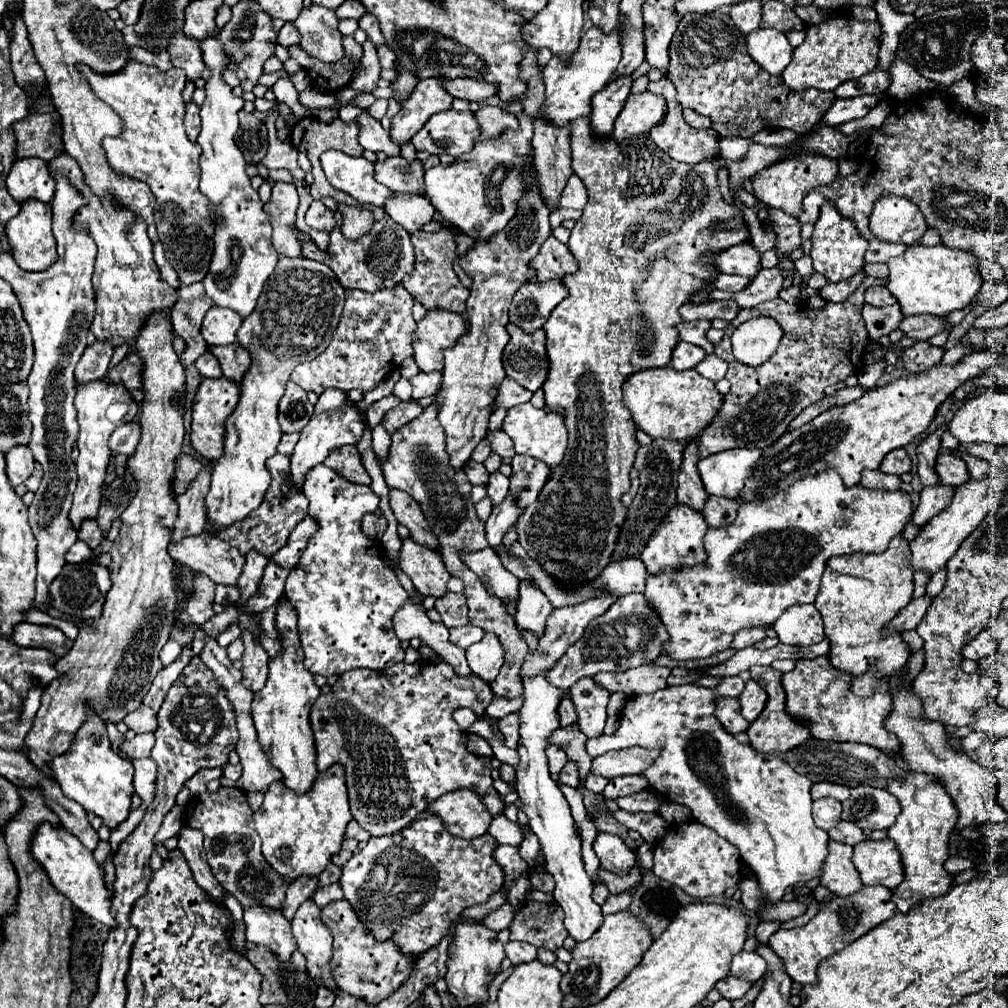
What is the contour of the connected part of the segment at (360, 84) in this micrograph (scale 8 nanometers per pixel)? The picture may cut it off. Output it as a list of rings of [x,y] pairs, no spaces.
[[[366,41],[362,49],[364,49],[364,57],[358,63],[358,69],[354,73],[350,87],[360,91],[360,93],[368,93],[368,91],[374,91],[378,87],[380,65],[378,65],[378,57],[376,57],[376,47],[370,41]]]

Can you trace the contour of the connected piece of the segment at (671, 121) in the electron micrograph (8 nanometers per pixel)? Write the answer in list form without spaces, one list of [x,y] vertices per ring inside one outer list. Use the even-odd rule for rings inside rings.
[[[664,77],[664,79],[656,81],[656,83],[650,83],[650,85],[648,85],[648,91],[662,95],[662,97],[666,99],[666,103],[668,103],[668,109],[666,109],[666,115],[664,115],[662,123],[656,125],[656,127],[650,131],[650,139],[652,139],[662,151],[666,151],[672,159],[682,161],[682,163],[700,163],[700,161],[708,161],[708,159],[718,157],[718,153],[720,153],[718,133],[712,131],[712,129],[698,131],[698,129],[690,127],[690,125],[682,119],[682,105],[676,101],[676,91],[674,91],[674,85],[672,85],[670,79]]]

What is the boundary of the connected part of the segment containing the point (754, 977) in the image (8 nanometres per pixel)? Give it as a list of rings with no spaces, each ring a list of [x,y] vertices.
[[[742,951],[730,963],[730,975],[740,977],[740,979],[746,979],[750,983],[756,983],[764,975],[764,971],[766,971],[766,963],[756,953]]]

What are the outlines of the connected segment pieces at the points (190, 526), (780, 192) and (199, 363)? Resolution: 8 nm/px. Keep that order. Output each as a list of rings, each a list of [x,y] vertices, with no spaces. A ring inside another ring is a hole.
[[[204,465],[192,487],[188,487],[184,495],[176,497],[178,517],[174,525],[176,527],[174,539],[204,531],[204,497],[210,489],[210,473],[212,473],[212,465]]]
[[[786,147],[788,153],[776,161],[776,165],[766,167],[762,173],[756,173],[752,177],[752,187],[754,187],[754,197],[758,201],[764,201],[768,207],[782,209],[784,213],[798,217],[802,213],[802,199],[804,195],[818,185],[832,183],[834,177],[838,175],[838,159],[816,155],[816,153],[804,153],[804,151],[792,151]]]
[[[210,351],[202,353],[202,355],[196,359],[194,365],[196,365],[196,369],[200,371],[202,377],[222,377],[222,369],[220,369],[220,365],[218,365],[218,359],[216,359]]]

